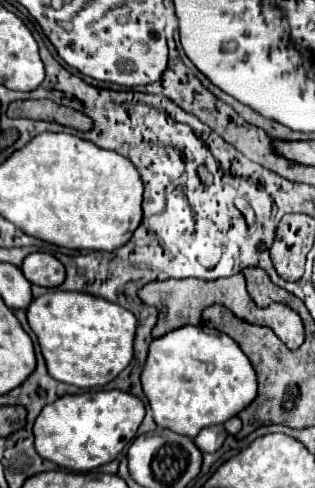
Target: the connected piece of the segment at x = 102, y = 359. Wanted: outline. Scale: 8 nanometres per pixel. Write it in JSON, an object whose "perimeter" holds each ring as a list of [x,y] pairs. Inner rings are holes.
{"perimeter":[[[48,291],[26,307],[48,375],[82,389],[110,383],[132,359],[136,317],[116,303],[78,291]]]}

